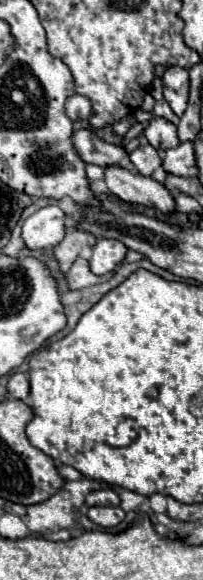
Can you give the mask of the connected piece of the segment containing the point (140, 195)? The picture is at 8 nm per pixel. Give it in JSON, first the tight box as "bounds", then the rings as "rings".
{"bounds":[105,166,173,212],"rings":[[[121,166],[105,168],[105,184],[109,192],[129,204],[151,204],[161,212],[173,212],[173,194],[153,178],[141,176]]]}

